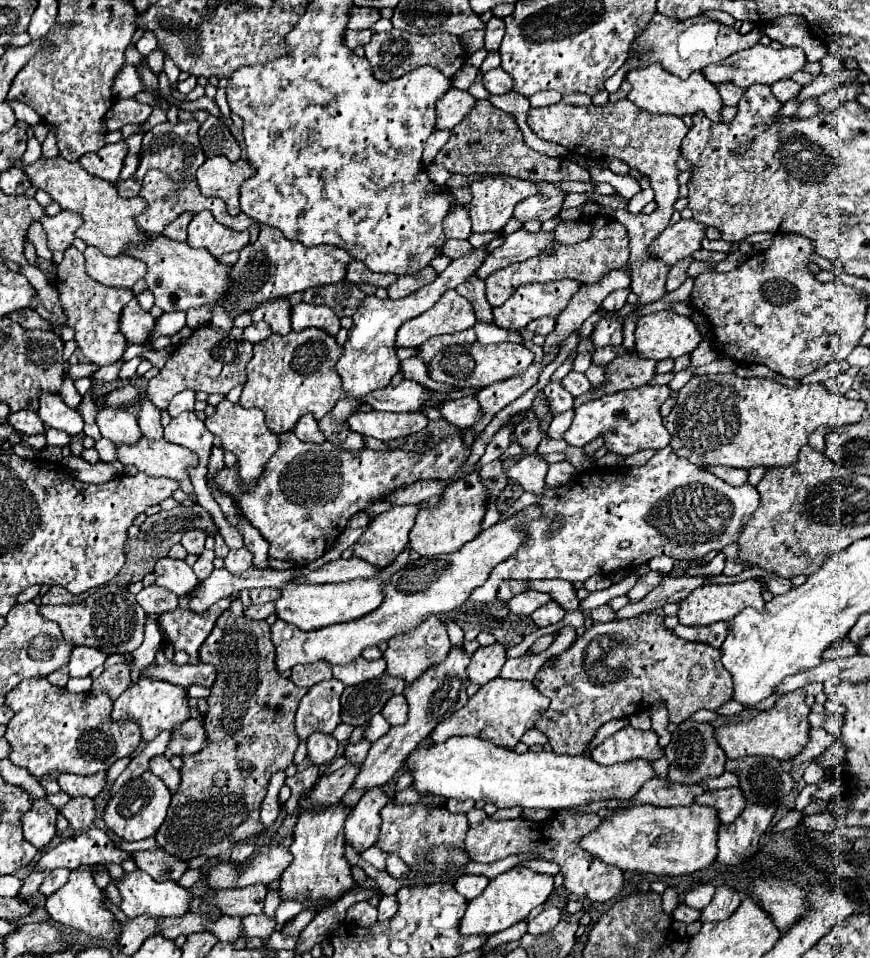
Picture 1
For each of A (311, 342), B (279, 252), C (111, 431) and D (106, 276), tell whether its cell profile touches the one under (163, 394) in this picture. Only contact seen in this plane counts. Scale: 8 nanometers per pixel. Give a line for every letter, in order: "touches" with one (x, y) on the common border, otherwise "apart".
A: touches (246, 365)
B: touches (219, 327)
C: apart
D: apart

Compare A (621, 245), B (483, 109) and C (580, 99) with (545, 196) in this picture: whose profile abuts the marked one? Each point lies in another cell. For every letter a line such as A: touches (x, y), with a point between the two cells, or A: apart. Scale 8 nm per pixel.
A: apart
B: touches (547, 181)
C: apart

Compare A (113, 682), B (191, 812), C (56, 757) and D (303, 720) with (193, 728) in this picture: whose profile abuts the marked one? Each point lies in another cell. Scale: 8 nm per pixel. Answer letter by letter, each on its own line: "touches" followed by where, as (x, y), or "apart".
A: apart
B: touches (207, 739)
C: apart
D: apart

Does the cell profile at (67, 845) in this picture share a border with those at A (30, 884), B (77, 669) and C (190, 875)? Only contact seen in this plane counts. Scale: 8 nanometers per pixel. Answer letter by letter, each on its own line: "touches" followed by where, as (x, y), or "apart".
A: touches (40, 870)
B: apart
C: apart

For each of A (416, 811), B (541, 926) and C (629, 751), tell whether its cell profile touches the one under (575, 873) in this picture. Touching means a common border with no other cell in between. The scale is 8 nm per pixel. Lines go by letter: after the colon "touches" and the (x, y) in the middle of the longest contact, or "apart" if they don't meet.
A: touches (465, 837)
B: apart
C: apart

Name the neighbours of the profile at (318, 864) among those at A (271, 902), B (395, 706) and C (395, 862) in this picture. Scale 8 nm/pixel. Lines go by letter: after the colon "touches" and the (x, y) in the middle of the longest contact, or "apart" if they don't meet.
A: touches (280, 892)
B: apart
C: apart

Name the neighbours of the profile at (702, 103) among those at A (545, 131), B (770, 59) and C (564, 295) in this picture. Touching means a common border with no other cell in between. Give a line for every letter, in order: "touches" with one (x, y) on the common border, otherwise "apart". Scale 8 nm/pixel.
A: touches (652, 112)
B: touches (708, 80)
C: apart

